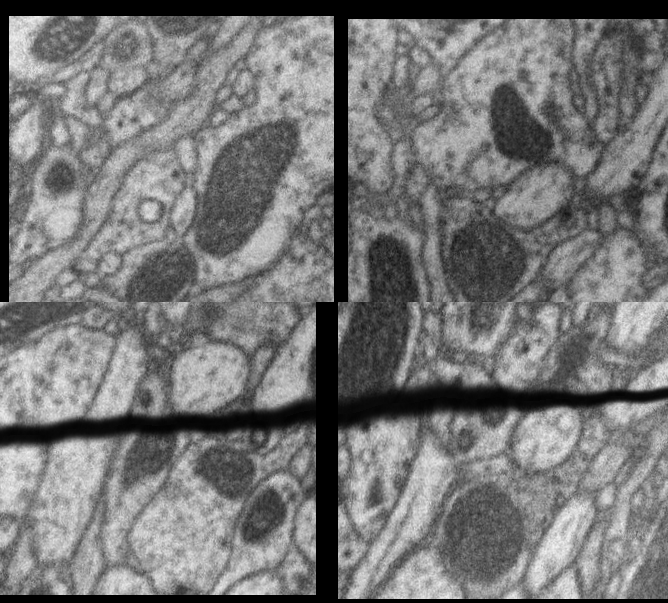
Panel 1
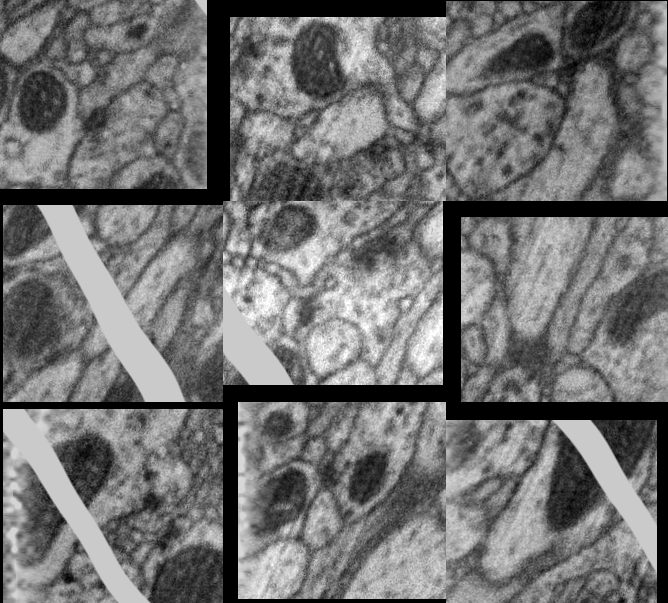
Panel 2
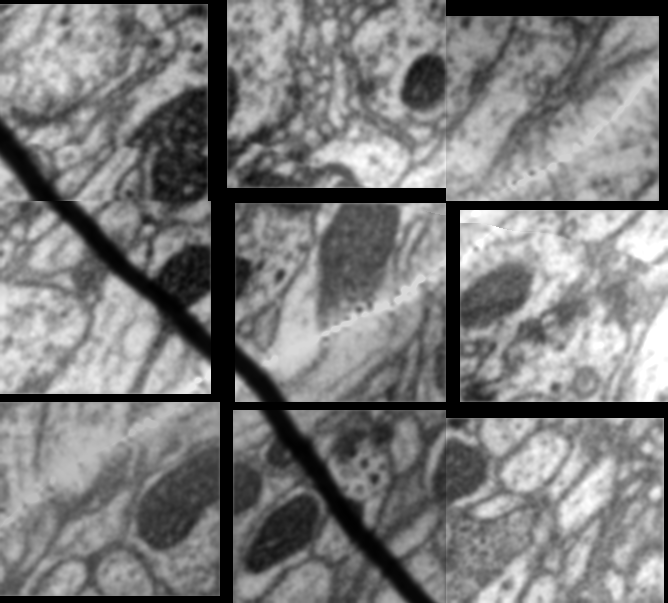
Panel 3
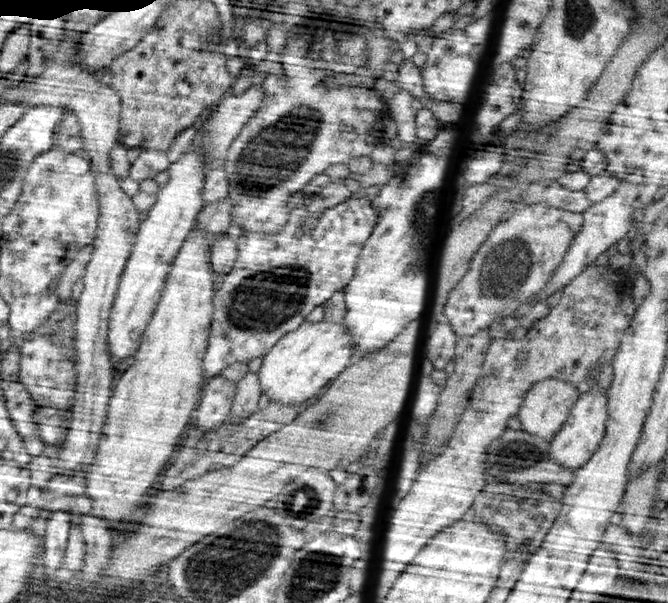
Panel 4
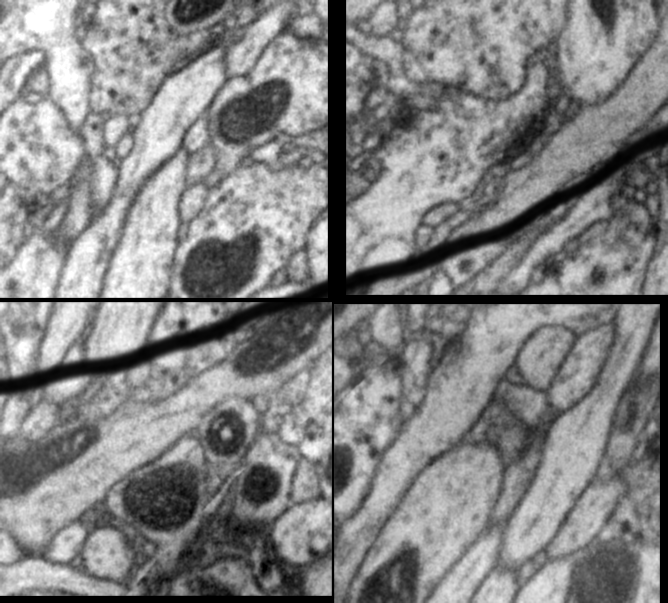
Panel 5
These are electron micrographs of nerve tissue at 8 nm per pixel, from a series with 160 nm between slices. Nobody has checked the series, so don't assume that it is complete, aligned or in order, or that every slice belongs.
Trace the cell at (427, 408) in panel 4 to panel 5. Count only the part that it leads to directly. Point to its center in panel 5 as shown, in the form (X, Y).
(385, 326)

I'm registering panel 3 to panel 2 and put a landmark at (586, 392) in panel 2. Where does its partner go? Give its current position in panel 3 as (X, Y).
(129, 582)

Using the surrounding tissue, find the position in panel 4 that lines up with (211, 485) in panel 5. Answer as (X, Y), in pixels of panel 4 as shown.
(283, 550)

